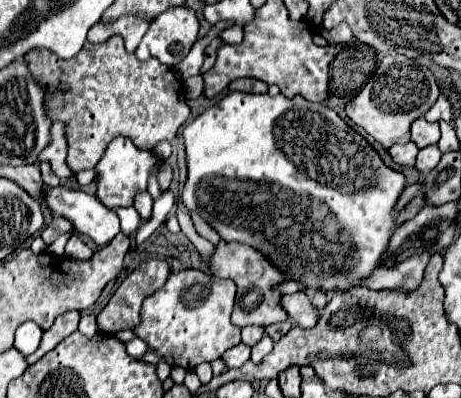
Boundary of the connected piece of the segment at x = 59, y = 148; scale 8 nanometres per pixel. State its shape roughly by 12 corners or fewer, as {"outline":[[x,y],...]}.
{"outline":[[53,123],[51,143],[41,151],[39,163],[49,161],[57,177],[69,171],[63,123]]}

